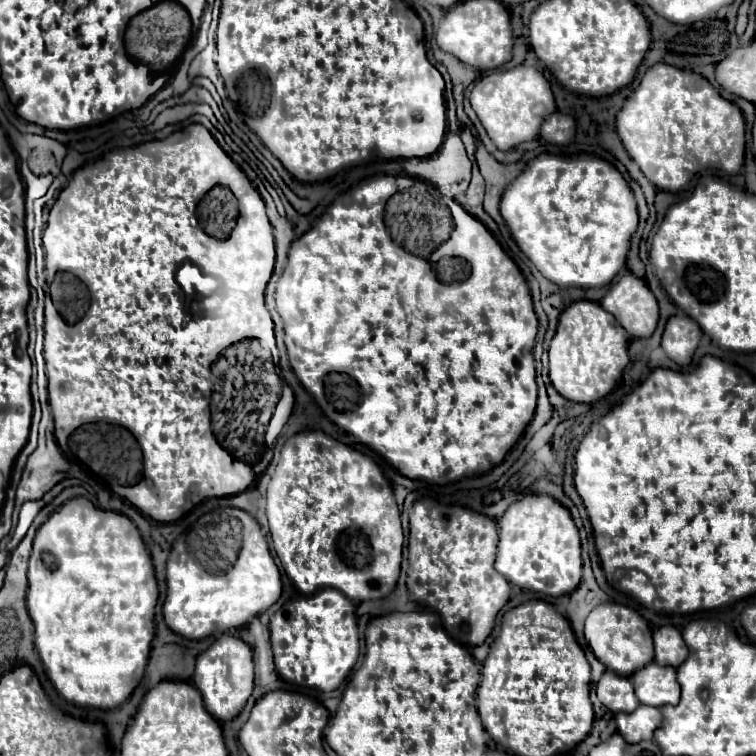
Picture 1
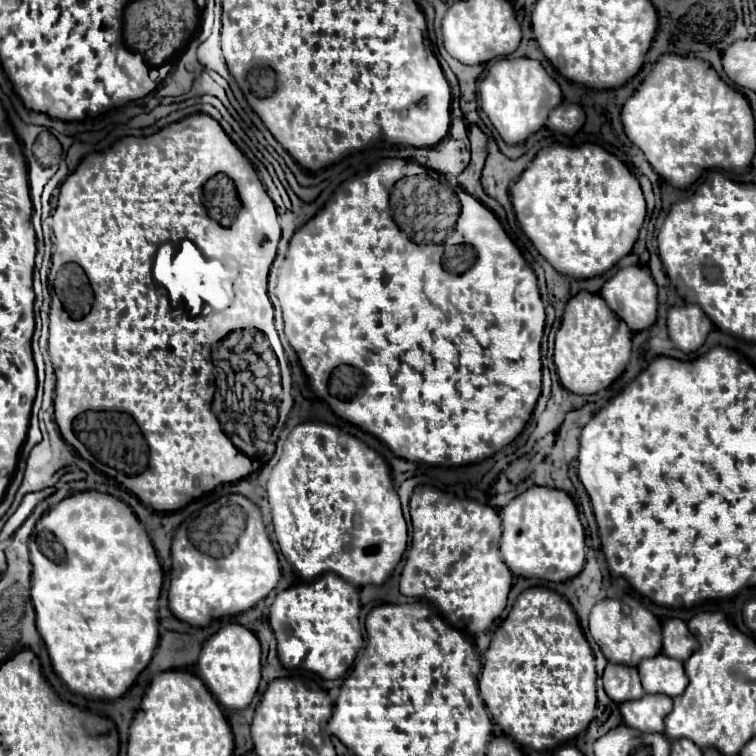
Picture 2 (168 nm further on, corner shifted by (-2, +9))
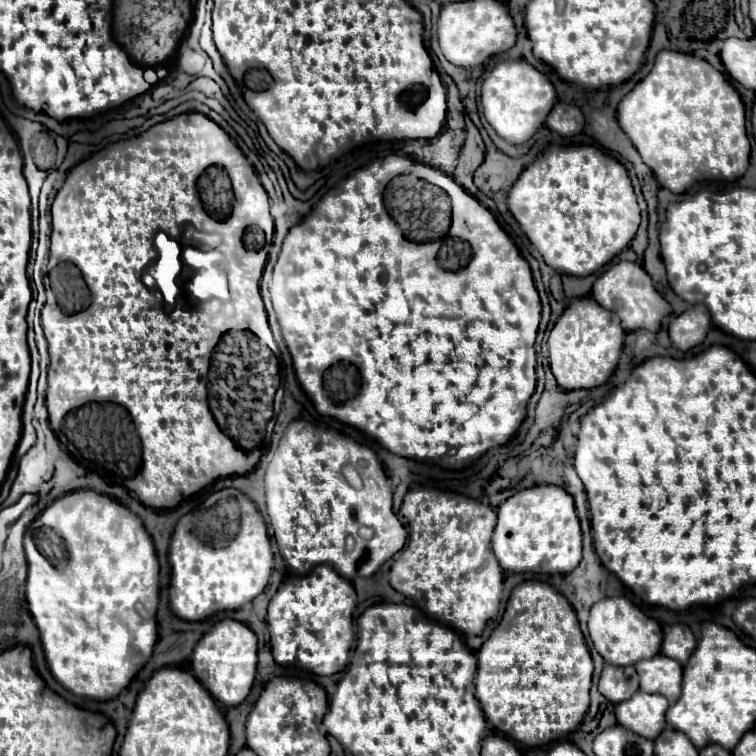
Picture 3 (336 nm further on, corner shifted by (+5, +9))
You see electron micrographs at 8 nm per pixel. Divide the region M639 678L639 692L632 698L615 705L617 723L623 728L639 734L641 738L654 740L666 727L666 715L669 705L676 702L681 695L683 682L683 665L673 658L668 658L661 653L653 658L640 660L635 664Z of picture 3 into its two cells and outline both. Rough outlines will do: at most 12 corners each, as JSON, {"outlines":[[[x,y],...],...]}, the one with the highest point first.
{"outlines":[[[661,653],[635,664],[639,691],[681,695],[683,665]],[[636,692],[615,705],[617,723],[654,740],[666,727],[668,699]]]}

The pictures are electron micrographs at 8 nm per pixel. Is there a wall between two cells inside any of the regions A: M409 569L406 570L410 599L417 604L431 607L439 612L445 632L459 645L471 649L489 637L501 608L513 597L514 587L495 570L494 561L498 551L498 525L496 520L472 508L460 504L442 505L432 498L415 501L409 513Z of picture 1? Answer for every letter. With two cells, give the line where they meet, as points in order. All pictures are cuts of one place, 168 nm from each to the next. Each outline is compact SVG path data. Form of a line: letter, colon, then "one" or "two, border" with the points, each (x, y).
A: one

